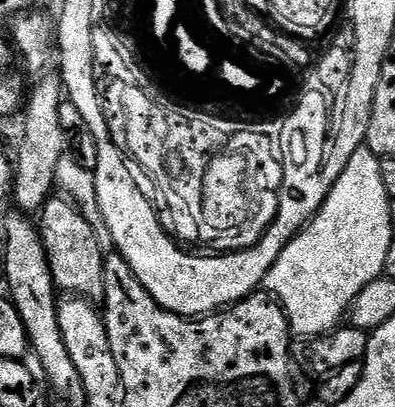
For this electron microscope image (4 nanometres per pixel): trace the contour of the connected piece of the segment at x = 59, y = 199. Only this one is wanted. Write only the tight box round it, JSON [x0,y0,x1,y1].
[39,194,106,302]

